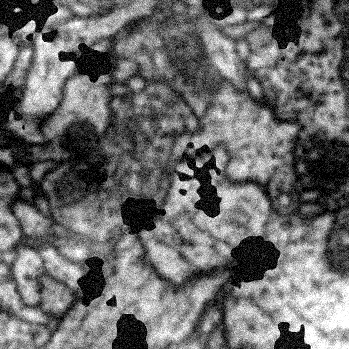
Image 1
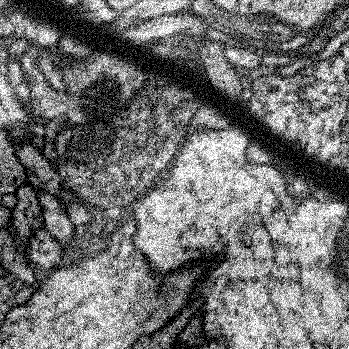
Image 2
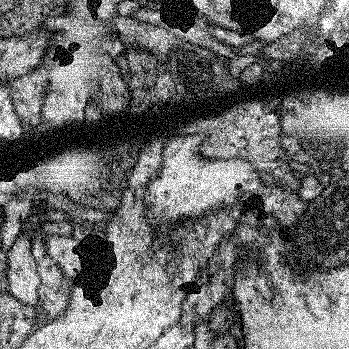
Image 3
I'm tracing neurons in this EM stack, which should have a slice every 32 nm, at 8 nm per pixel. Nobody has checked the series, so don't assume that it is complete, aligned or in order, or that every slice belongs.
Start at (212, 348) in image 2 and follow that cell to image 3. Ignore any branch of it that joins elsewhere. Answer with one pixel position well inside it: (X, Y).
(223, 348)

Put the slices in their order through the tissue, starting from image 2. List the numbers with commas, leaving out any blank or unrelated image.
2, 1, 3

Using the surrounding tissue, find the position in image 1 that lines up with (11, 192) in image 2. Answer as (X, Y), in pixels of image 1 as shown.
(8, 248)

